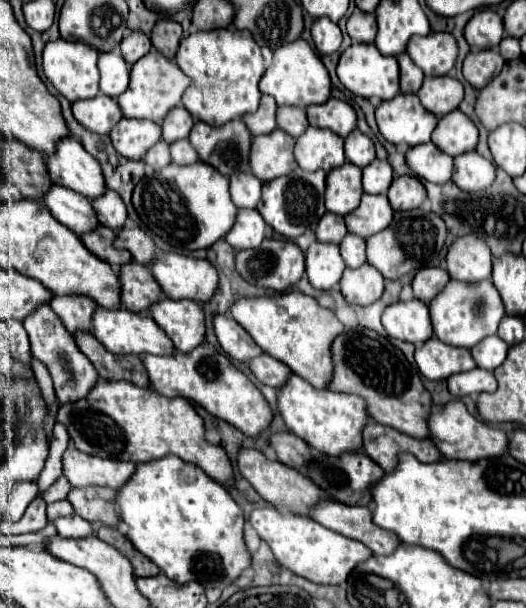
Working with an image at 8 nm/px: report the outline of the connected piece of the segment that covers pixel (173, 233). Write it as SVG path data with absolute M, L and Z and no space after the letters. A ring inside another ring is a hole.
M196 161L186 167L170 163L152 177L144 177L134 189L132 203L142 223L154 235L162 237L172 247L184 251L206 249L208 245L222 239L232 229L238 213L228 193L228 177L216 173L212 165L204 165L202 161ZM176 175L180 175L178 185L174 181Z

